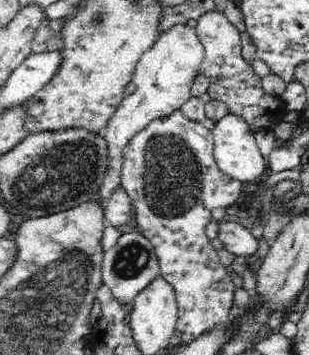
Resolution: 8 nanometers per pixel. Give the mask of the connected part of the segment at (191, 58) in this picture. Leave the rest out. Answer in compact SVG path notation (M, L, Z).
M177 24L162 32L153 48L142 54L134 70L132 80L135 91L123 98L119 108L105 126L105 142L110 166L105 172L104 182L96 192L93 201L105 204L114 188L120 186L120 176L123 166L122 150L137 131L145 128L151 121L173 114L191 98L190 88L195 78L201 73L201 64L205 58L203 45L197 37L196 28L187 24Z

